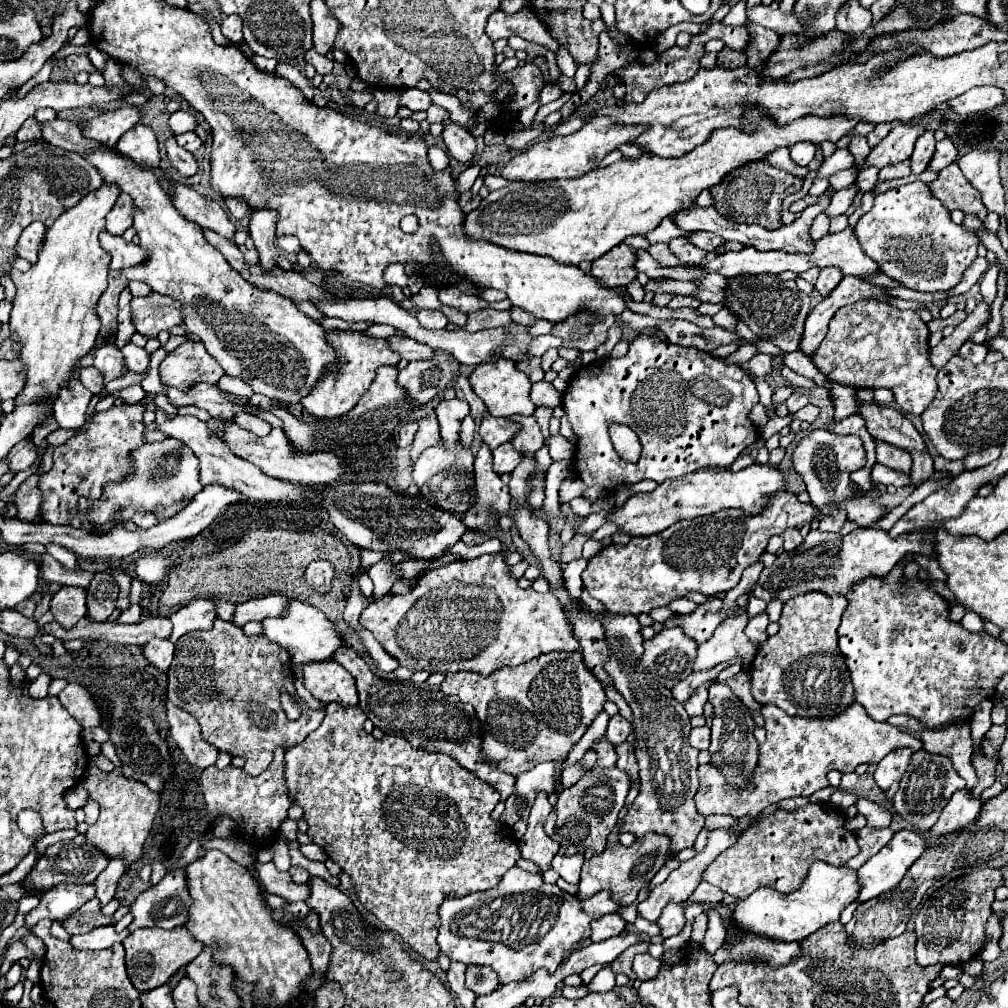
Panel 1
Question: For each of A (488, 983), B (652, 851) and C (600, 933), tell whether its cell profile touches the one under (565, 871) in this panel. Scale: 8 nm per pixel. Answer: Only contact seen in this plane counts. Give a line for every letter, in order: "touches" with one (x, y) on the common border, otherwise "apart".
A: apart
B: touches (580, 872)
C: apart

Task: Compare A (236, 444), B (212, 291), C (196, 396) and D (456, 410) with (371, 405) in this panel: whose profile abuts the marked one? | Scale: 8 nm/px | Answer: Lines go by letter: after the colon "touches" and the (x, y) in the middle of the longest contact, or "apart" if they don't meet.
A: touches (299, 450)
B: touches (264, 395)
C: touches (254, 404)
D: apart

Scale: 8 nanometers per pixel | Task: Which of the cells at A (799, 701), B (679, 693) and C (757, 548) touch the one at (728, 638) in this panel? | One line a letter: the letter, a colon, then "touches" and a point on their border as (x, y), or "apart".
A: touches (753, 658)
B: touches (719, 664)
C: apart

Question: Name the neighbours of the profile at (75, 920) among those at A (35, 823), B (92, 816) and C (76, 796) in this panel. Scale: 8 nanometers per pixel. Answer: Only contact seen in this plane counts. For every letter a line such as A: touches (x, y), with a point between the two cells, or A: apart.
A: apart
B: apart
C: apart

